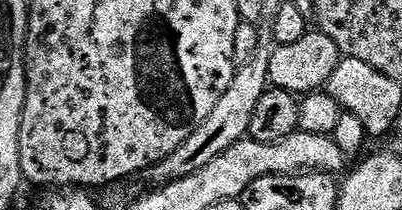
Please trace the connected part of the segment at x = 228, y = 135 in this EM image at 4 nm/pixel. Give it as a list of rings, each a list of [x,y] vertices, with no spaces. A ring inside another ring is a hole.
[[[264,20],[264,23],[260,23],[258,28],[258,45],[252,59],[237,68],[236,75],[231,81],[231,87],[222,95],[218,106],[211,111],[210,119],[202,122],[192,132],[190,139],[186,139],[186,143],[182,143],[182,147],[178,147],[173,153],[166,155],[166,159],[162,159],[157,165],[152,166],[150,176],[152,176],[151,184],[153,186],[168,185],[171,181],[186,179],[186,175],[194,175],[194,171],[198,171],[198,167],[206,167],[206,163],[210,163],[210,159],[216,159],[222,151],[226,151],[226,148],[245,138],[254,109],[268,88],[270,57],[276,46],[271,20]]]

